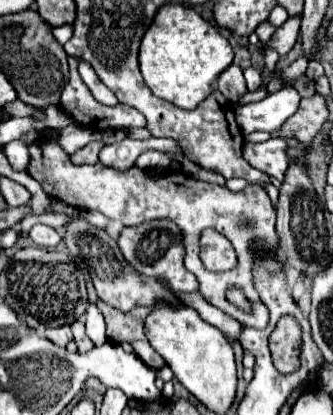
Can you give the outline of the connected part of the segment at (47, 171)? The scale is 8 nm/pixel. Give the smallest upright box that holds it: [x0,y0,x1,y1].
[26,142,280,330]

